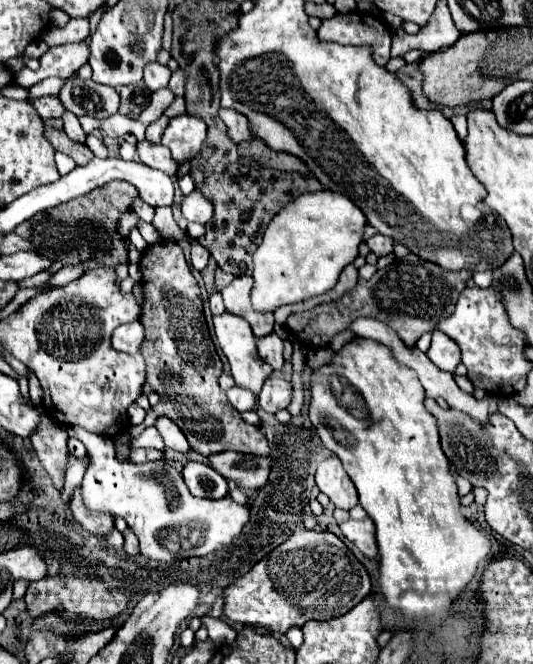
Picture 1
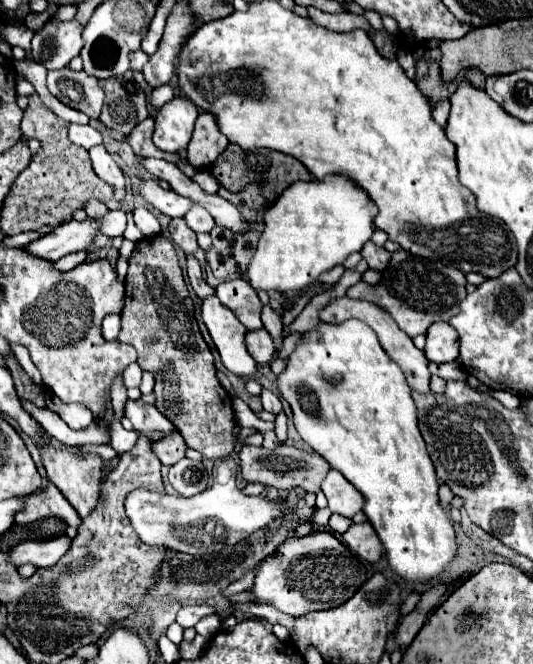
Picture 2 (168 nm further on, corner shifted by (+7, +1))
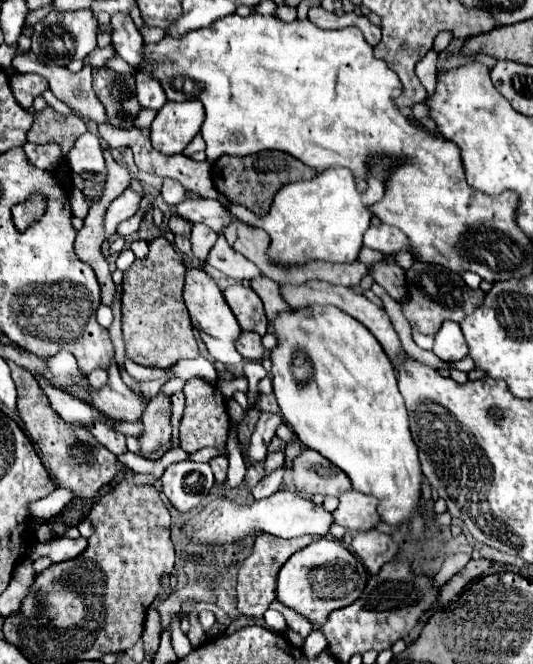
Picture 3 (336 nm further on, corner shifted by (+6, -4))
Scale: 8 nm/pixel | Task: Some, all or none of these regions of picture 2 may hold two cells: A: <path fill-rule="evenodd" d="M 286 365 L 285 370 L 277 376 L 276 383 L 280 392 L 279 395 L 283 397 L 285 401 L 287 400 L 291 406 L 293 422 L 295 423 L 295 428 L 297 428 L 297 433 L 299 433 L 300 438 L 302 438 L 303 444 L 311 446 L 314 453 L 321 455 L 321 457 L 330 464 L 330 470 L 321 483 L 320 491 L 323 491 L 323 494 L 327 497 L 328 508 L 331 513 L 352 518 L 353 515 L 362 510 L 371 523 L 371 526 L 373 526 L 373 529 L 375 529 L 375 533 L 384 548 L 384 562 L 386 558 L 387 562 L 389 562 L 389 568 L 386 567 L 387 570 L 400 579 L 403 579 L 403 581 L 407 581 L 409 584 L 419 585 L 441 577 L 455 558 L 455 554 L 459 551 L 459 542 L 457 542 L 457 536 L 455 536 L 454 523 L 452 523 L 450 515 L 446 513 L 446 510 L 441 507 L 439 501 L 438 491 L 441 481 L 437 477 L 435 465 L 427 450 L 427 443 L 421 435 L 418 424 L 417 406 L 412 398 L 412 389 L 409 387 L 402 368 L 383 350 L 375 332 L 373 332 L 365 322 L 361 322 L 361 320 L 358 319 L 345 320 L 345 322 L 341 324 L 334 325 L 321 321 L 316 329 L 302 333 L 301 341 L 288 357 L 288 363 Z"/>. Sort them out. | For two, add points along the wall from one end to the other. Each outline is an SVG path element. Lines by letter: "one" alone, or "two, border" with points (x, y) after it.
A: two, border (330, 468), (336, 469), (360, 493), (363, 498), (362, 509)

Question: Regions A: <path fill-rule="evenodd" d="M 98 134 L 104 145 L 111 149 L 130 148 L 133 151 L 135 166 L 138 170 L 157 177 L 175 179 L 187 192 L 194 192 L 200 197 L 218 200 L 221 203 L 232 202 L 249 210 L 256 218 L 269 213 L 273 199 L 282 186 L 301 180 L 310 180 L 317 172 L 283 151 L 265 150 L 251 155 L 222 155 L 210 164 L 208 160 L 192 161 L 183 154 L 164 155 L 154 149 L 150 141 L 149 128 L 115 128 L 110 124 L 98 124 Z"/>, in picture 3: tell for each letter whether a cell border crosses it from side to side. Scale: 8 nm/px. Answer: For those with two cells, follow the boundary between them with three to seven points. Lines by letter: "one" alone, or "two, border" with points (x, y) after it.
A: two, border (212, 164), (210, 172), (211, 181), (224, 200)

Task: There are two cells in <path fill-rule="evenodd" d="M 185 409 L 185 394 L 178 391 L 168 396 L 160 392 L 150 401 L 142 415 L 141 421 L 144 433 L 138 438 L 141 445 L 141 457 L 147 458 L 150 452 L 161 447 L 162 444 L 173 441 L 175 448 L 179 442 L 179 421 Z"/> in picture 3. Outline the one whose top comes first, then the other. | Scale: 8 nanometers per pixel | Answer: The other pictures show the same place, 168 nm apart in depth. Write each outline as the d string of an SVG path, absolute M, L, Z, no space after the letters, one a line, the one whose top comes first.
M161 390L147 401L147 407L141 418L144 433L138 438L141 445L141 457L147 458L150 452L170 442L173 435L171 407L171 397L162 393Z
M178 391L178 393L174 393L173 395L171 395L171 400L172 400L171 425L173 426L173 435L171 435L171 441L173 441L175 448L178 448L178 446L180 445L179 421L185 409L185 394L183 393L183 391Z

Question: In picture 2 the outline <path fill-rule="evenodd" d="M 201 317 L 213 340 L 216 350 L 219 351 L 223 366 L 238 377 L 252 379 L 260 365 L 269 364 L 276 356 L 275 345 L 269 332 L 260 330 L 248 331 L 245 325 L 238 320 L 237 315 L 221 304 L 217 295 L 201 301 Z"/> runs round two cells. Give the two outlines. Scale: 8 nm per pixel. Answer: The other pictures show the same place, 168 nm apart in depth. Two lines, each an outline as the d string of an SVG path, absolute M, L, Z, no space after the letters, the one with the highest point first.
M217 295L201 301L201 317L219 351L223 366L238 377L252 379L258 370L245 345L248 332L237 315L221 304Z
M261 327L260 330L248 331L246 334L245 345L247 351L258 366L269 364L277 357L273 343L272 336L265 328Z

